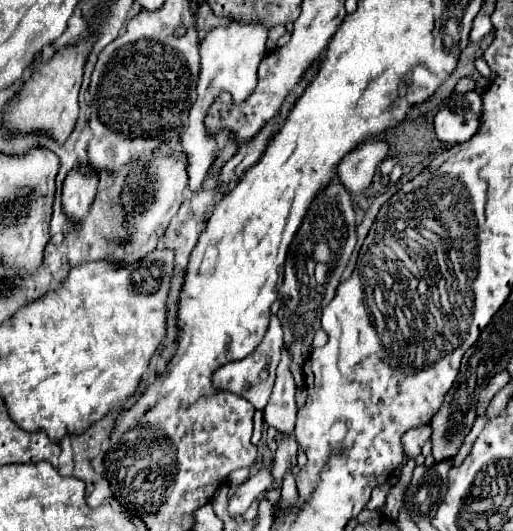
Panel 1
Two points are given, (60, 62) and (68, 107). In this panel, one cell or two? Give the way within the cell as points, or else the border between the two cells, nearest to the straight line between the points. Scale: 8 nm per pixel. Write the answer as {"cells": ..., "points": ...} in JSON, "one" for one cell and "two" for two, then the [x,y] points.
{"cells":"one","points":[[56,85]]}

